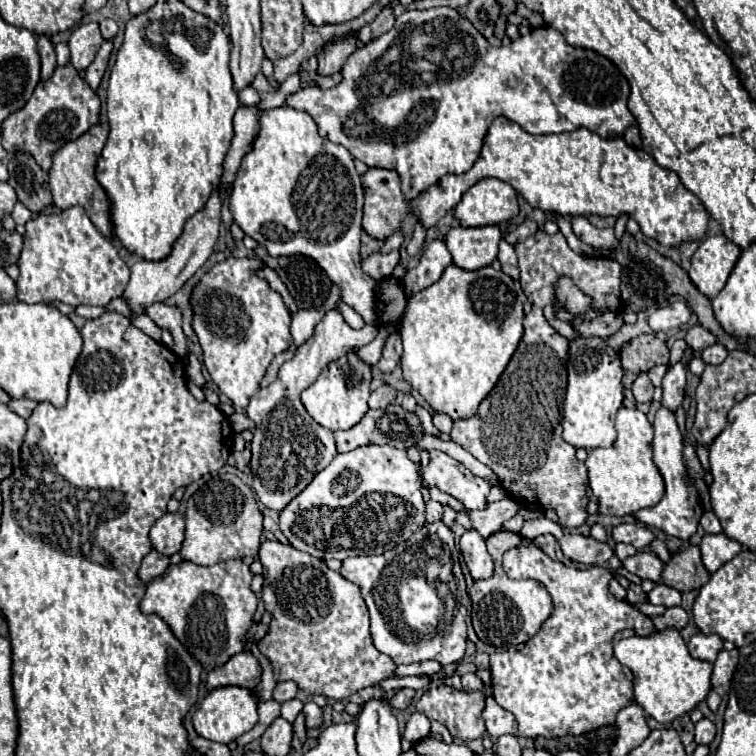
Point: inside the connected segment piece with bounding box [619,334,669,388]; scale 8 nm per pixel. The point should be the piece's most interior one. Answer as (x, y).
(643, 352)

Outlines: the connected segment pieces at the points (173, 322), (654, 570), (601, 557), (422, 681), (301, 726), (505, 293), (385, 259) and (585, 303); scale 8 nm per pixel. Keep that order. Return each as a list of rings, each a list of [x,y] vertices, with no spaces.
[[[155,302],[151,306],[145,308],[145,314],[161,328],[169,330],[173,340],[175,340],[175,346],[173,346],[173,352],[179,354],[179,356],[185,356],[187,354],[187,344],[185,344],[185,336],[183,336],[183,330],[181,330],[181,312],[173,306],[167,306],[167,304],[161,304],[161,302]]]
[[[637,552],[635,556],[623,560],[623,568],[627,568],[629,572],[637,574],[643,580],[659,582],[661,580],[661,572],[663,572],[663,562],[655,554]]]
[[[561,530],[561,538],[557,538],[557,540],[561,544],[565,558],[569,558],[573,562],[581,562],[587,566],[607,564],[607,560],[613,556],[613,548],[607,542],[599,542],[591,536],[565,534]]]
[[[436,674],[430,679],[428,677],[419,677],[419,676],[409,676],[404,678],[389,678],[385,682],[379,682],[377,686],[383,688],[383,690],[393,690],[393,688],[412,688],[414,690],[420,690],[428,686],[429,683],[439,677],[439,674]]]
[[[301,712],[295,722],[293,722],[293,750],[301,750],[303,742],[305,742],[305,734],[307,734],[307,728],[305,728],[305,714]]]
[[[449,264],[435,284],[407,300],[405,318],[401,320],[399,330],[403,340],[401,368],[405,380],[421,392],[421,396],[431,404],[435,412],[449,414],[453,420],[475,416],[479,402],[495,386],[523,336],[523,316],[523,304],[517,304],[515,300],[511,276],[495,270],[493,266],[461,270],[459,266]]]
[[[395,250],[395,252],[389,252],[389,254],[379,254],[379,252],[371,254],[361,262],[361,266],[363,266],[365,274],[381,280],[381,278],[391,276],[397,262],[399,262],[399,252]]]
[[[559,278],[557,282],[557,304],[569,312],[585,312],[591,308],[591,298],[585,296],[569,278]]]

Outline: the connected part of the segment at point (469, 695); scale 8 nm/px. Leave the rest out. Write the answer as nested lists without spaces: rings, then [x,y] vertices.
[[[445,684],[425,690],[423,696],[415,704],[417,712],[425,714],[429,720],[437,720],[437,722],[445,724],[449,728],[451,736],[459,738],[463,742],[483,736],[483,732],[485,732],[485,722],[481,718],[483,706],[485,706],[485,694],[483,692],[463,692],[463,690],[455,690],[451,686],[445,686]]]

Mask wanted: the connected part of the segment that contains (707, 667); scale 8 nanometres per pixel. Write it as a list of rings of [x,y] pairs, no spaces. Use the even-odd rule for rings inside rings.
[[[677,628],[653,630],[647,636],[621,638],[613,652],[617,660],[633,672],[635,678],[635,698],[643,706],[645,714],[661,724],[667,724],[687,712],[691,712],[699,702],[707,698],[711,690],[711,670],[713,666],[705,660],[697,660],[689,654],[687,644]]]

